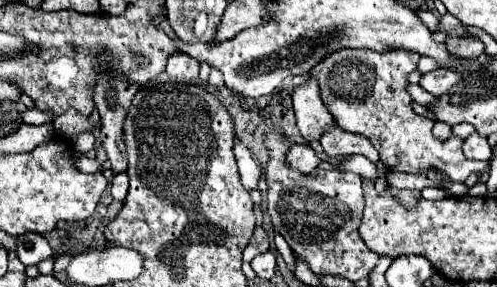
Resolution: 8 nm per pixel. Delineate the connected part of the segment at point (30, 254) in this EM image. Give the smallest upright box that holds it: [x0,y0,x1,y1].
[18,234,56,266]

